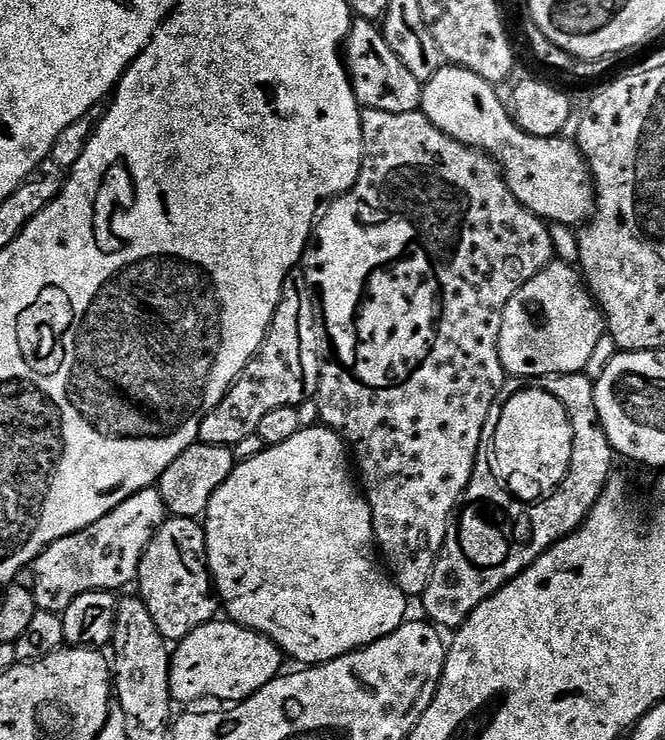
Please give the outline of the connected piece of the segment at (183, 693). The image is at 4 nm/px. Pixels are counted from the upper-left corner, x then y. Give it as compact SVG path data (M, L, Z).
M217 618L209 624L198 626L198 630L191 632L184 640L175 645L170 656L172 669L170 670L170 690L173 701L188 704L191 700L204 700L209 696L212 700L228 700L224 702L239 702L247 700L255 692L265 688L270 681L281 675L286 657L270 637L254 631L253 628L243 628L241 624L233 624L227 618Z

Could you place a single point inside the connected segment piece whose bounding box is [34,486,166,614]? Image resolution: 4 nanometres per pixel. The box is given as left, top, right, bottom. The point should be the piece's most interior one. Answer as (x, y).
(105, 557)

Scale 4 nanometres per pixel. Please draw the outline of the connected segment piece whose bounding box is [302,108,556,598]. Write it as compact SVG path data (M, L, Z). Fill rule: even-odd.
M366 108L360 113L360 121L364 131L364 161L356 185L327 205L302 261L304 277L306 282L310 282L310 290L316 296L316 319L321 331L320 419L327 427L336 429L354 453L355 467L358 472L360 467L361 472L358 480L372 511L376 543L387 567L394 573L396 584L405 596L420 598L426 586L430 586L434 566L454 524L454 513L461 507L472 474L476 471L476 461L482 452L482 441L490 417L501 399L500 391L506 381L504 362L500 358L504 311L510 298L518 294L521 286L530 282L530 278L537 276L547 264L553 263L556 244L552 241L553 229L539 216L526 210L522 202L518 202L504 176L504 169L496 163L496 159L479 148L471 148L450 138L438 130L438 126L434 126L423 111L386 114L382 110Z

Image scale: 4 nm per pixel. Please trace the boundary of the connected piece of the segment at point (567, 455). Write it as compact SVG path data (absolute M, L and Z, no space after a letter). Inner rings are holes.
M524 386L521 392L506 400L503 401L504 408L502 404L498 412L504 424L496 424L500 427L500 468L512 472L512 482L516 484L521 481L522 474L543 478L547 482L561 481L561 474L566 474L571 466L573 417L545 391L530 386Z

